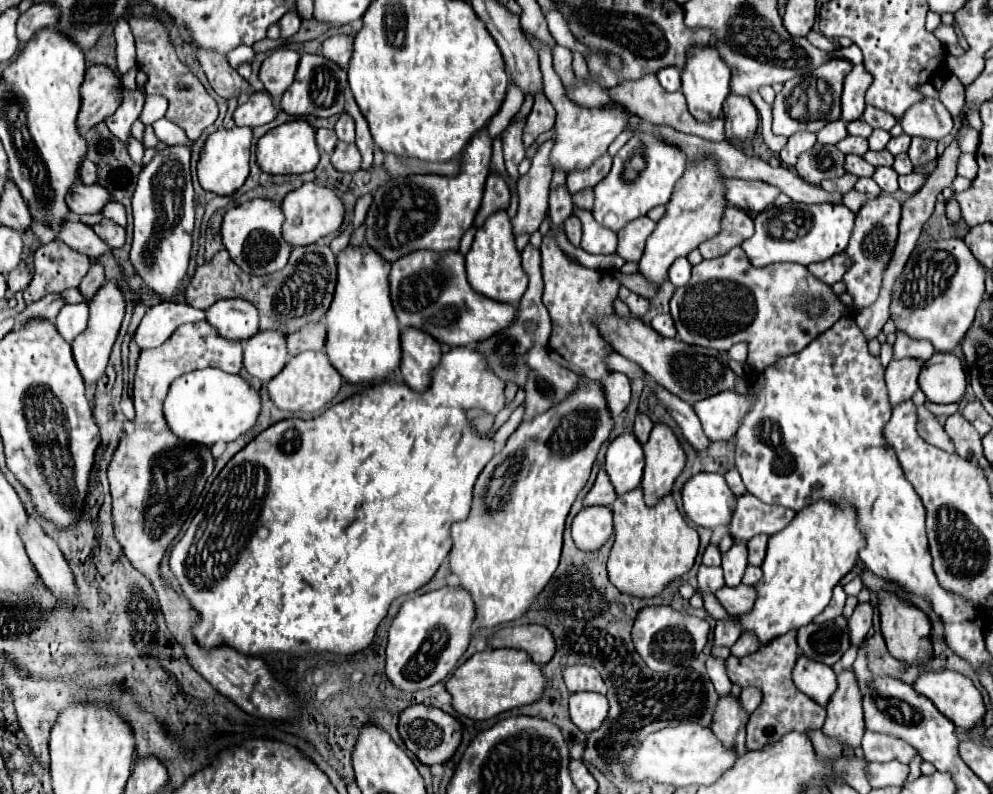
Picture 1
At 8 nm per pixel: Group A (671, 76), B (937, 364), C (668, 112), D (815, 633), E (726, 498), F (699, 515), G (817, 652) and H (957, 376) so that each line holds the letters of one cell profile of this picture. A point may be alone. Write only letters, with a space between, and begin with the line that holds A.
A
B H
C
D G
E F

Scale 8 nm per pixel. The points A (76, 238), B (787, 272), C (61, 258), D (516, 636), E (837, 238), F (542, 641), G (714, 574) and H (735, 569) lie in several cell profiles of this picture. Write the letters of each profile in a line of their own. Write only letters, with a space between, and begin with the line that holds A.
A
B
C
D F
E
G
H

